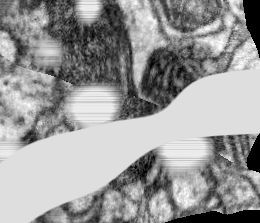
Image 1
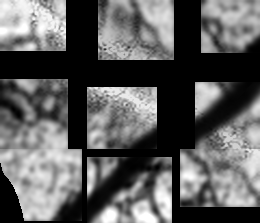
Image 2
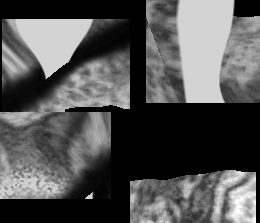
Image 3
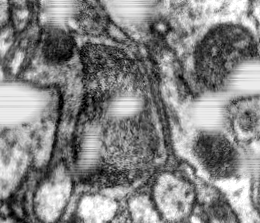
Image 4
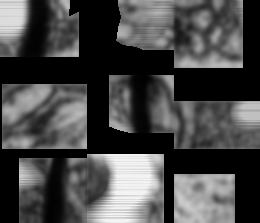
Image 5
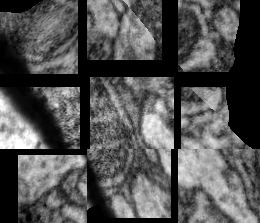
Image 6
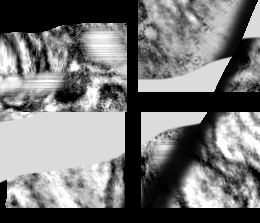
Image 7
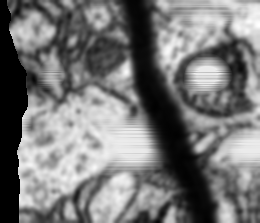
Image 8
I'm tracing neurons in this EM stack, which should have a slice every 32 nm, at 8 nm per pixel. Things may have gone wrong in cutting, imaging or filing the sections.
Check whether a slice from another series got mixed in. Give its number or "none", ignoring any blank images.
3

